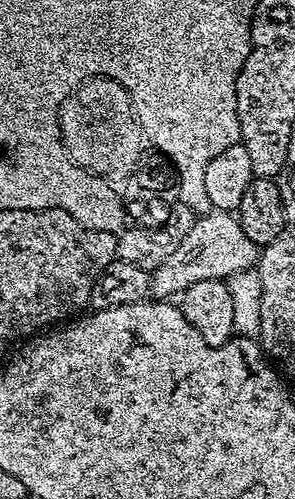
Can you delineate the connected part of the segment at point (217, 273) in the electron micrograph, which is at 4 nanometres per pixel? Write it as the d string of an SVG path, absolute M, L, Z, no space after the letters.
M211 210L199 215L180 238L176 250L149 273L148 292L155 301L166 302L185 292L188 286L205 280L226 280L237 272L249 272L258 263L259 245L250 241L238 225L237 215Z

